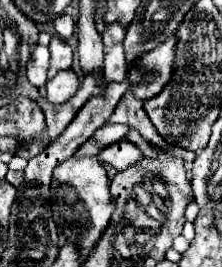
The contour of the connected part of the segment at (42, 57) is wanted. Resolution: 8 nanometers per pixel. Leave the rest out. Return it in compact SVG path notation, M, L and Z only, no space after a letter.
M36 46L28 62L28 80L32 82L32 86L40 88L46 84L48 66L50 66L50 50L46 46Z

